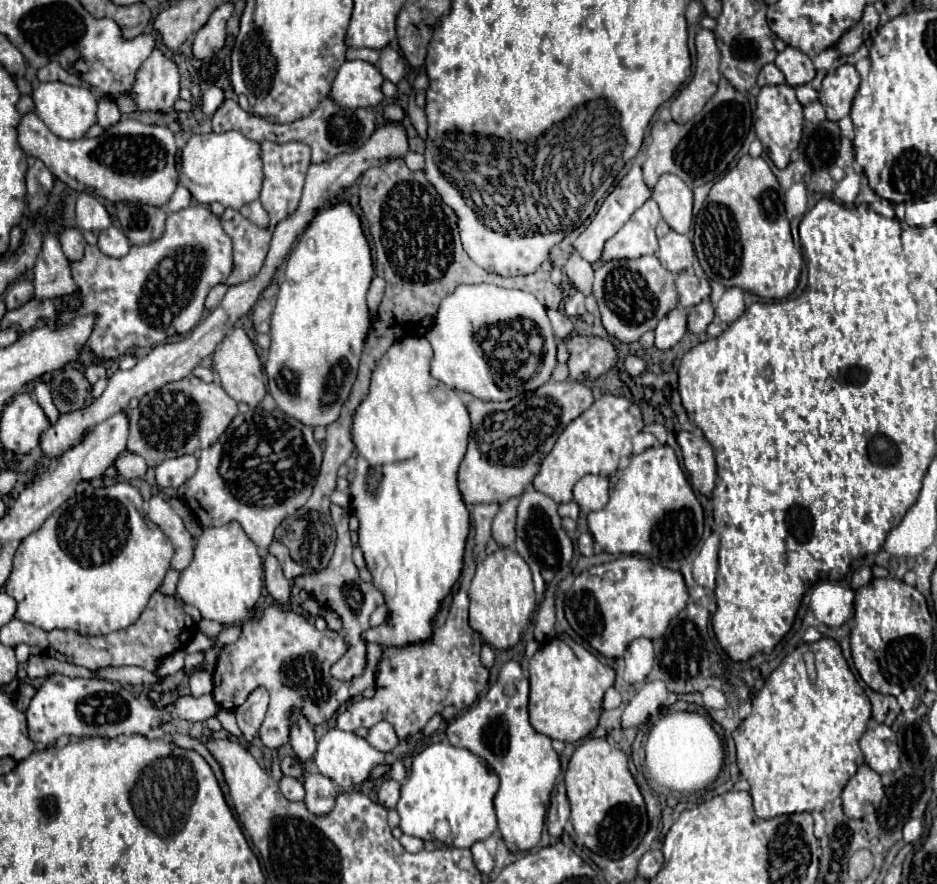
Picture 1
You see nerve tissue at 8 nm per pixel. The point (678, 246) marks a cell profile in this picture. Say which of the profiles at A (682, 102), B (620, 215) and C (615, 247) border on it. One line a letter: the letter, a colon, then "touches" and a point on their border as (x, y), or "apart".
A: apart
B: apart
C: touches (658, 245)

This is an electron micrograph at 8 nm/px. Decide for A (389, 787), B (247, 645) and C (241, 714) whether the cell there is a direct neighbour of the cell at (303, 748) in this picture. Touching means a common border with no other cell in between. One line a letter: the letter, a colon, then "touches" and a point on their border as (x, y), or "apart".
A: apart
B: touches (304, 717)
C: apart

